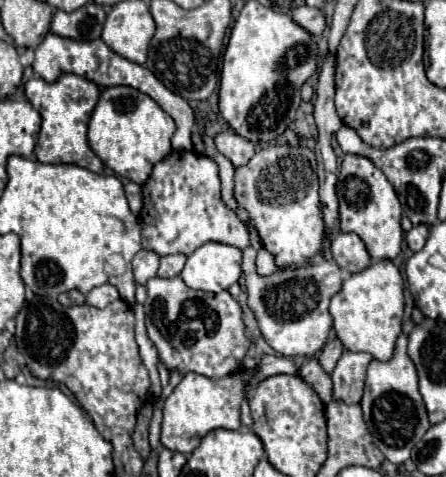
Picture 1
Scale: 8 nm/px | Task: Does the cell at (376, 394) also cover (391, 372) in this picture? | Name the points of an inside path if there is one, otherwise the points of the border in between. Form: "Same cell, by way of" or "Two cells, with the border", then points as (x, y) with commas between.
Same cell, by way of (384, 385)

